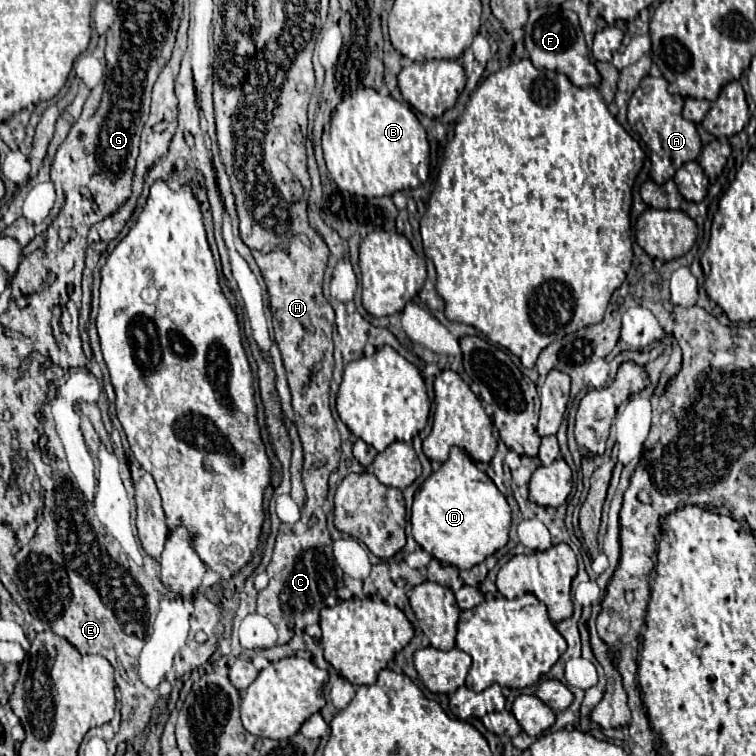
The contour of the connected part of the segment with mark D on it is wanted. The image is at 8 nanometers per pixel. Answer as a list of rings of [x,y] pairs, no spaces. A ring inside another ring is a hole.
[[[452,447],[448,461],[416,493],[410,523],[412,535],[424,551],[458,569],[470,569],[508,543],[510,505],[470,455],[460,447]]]

